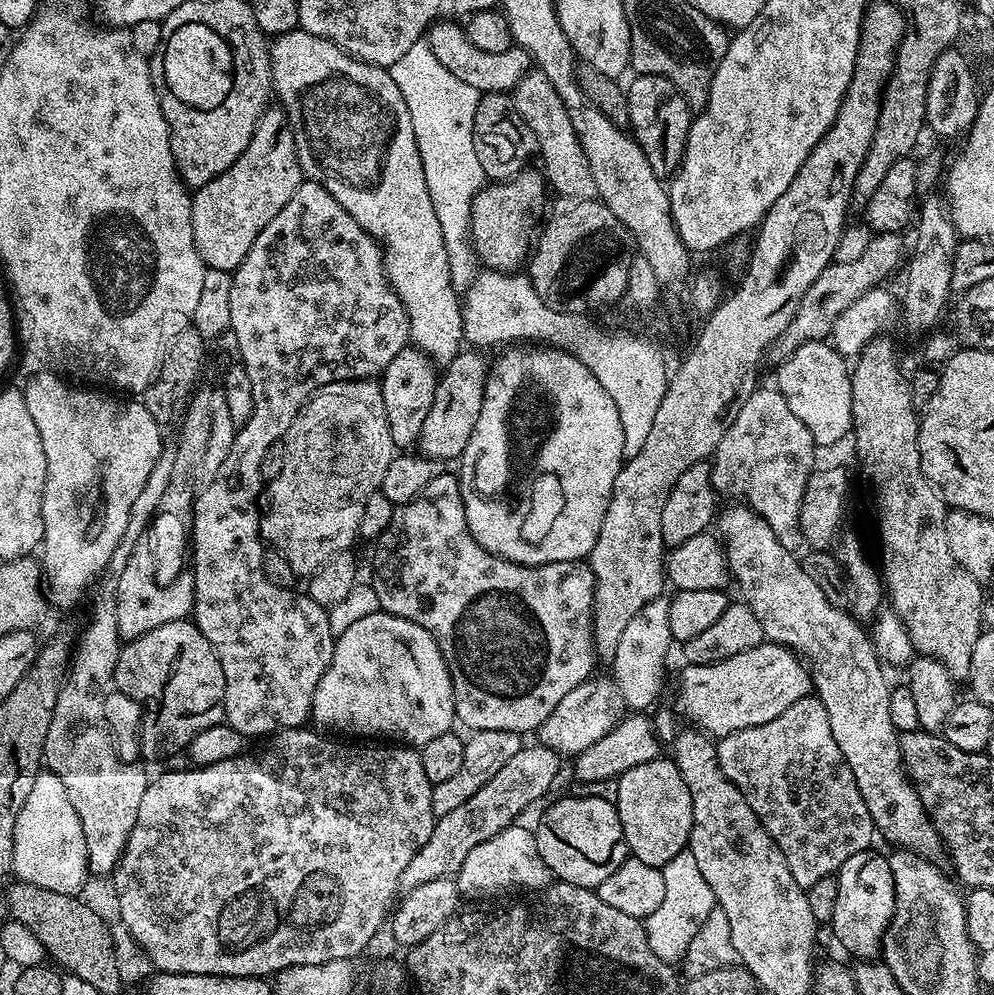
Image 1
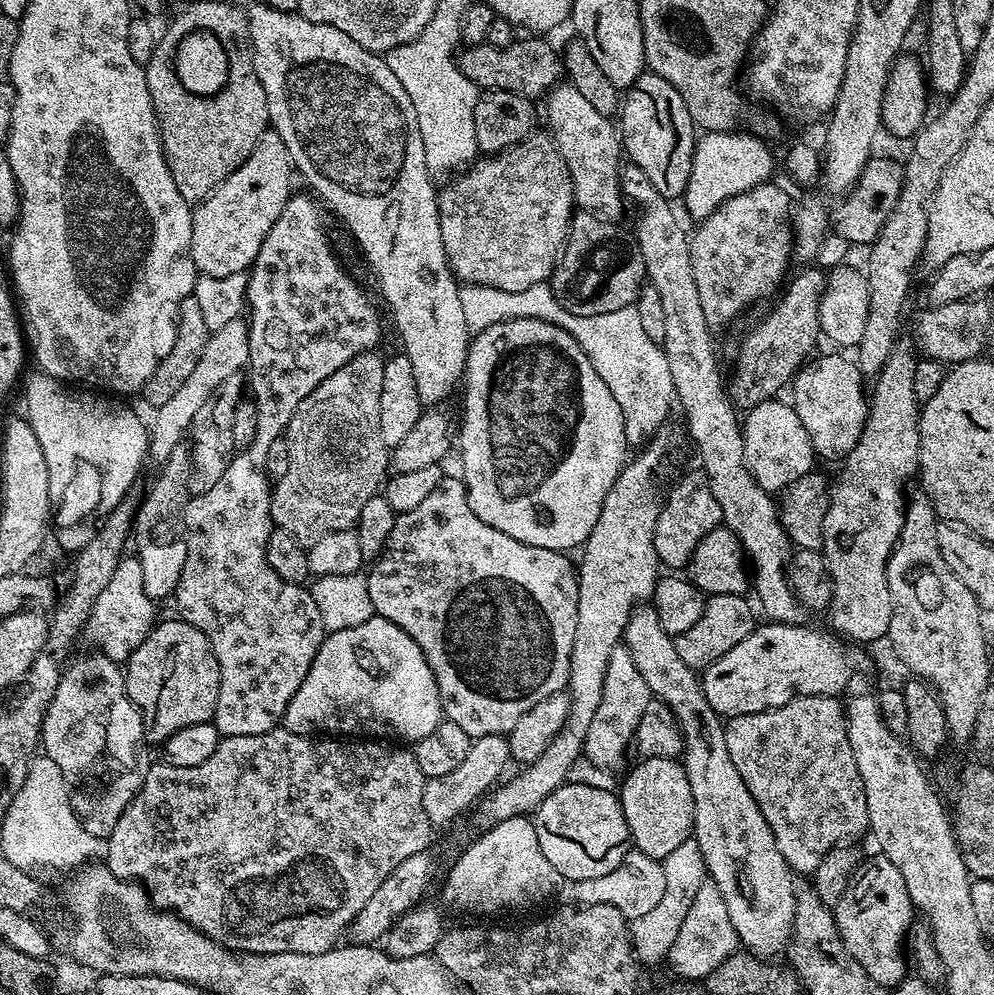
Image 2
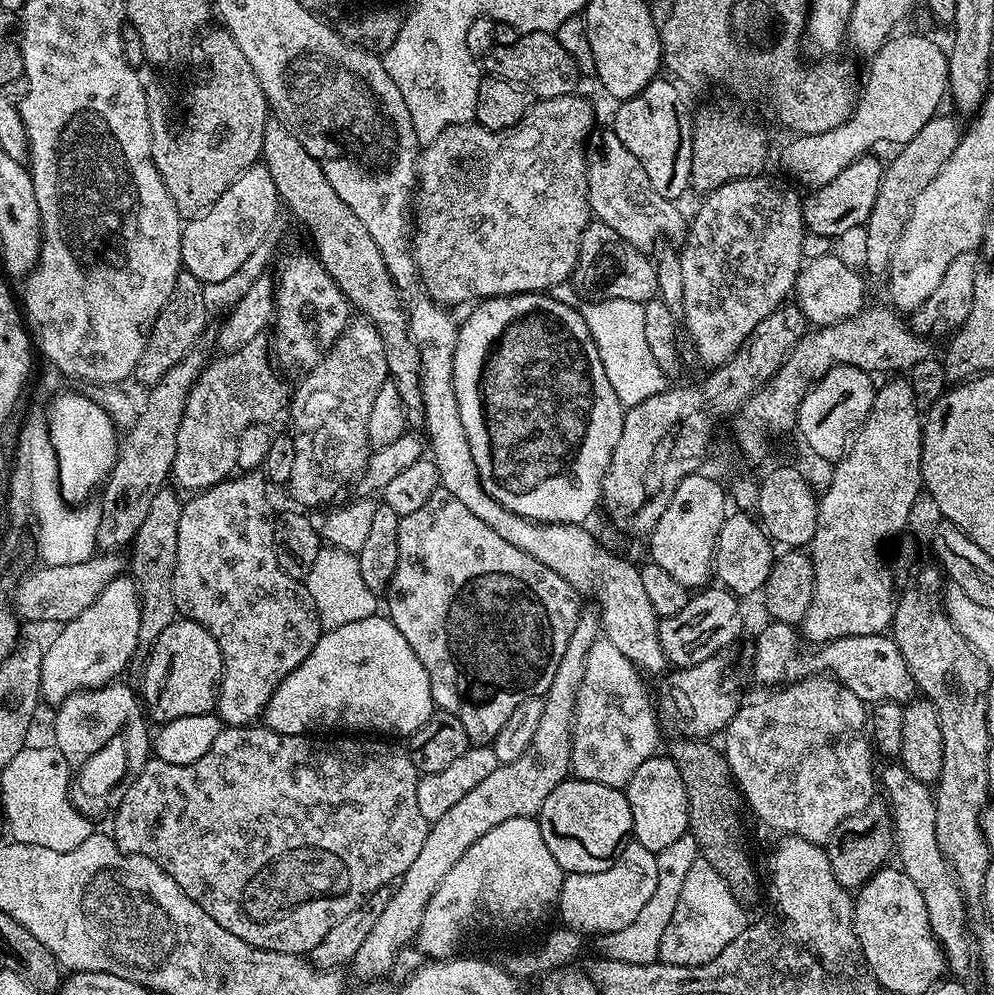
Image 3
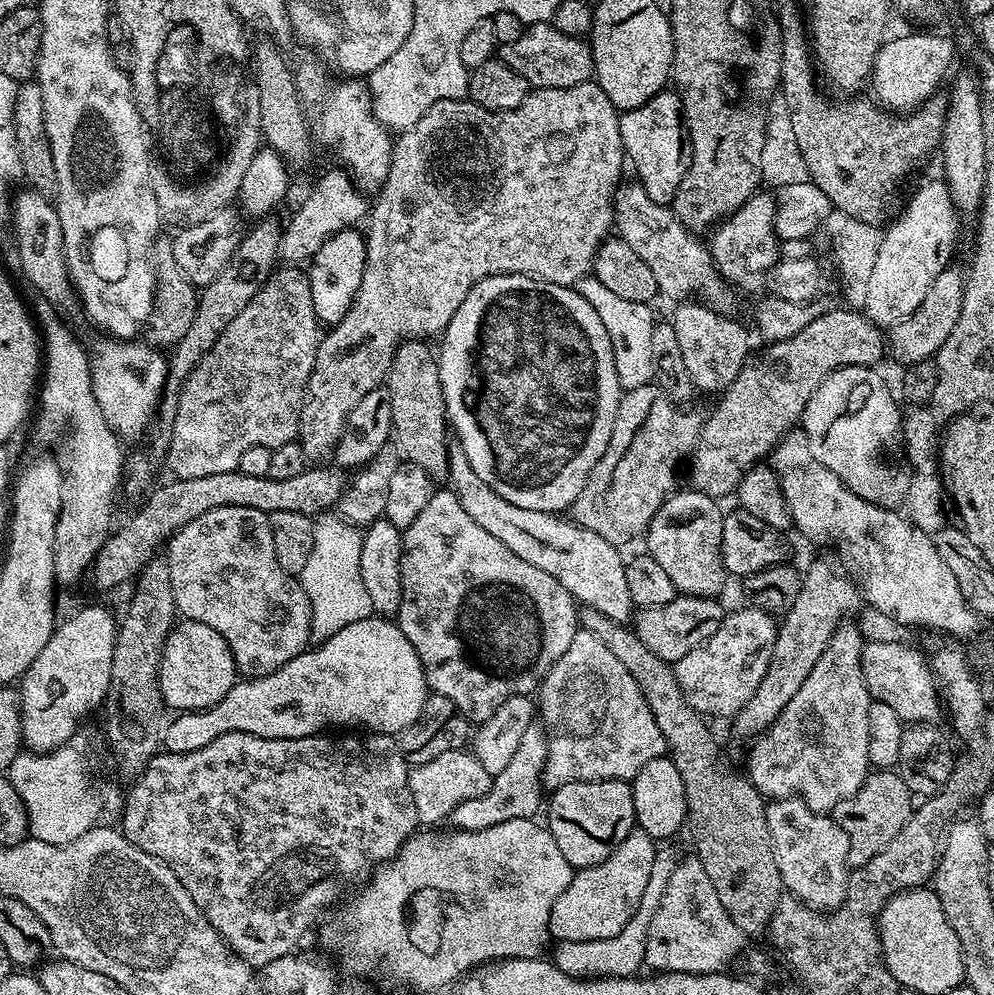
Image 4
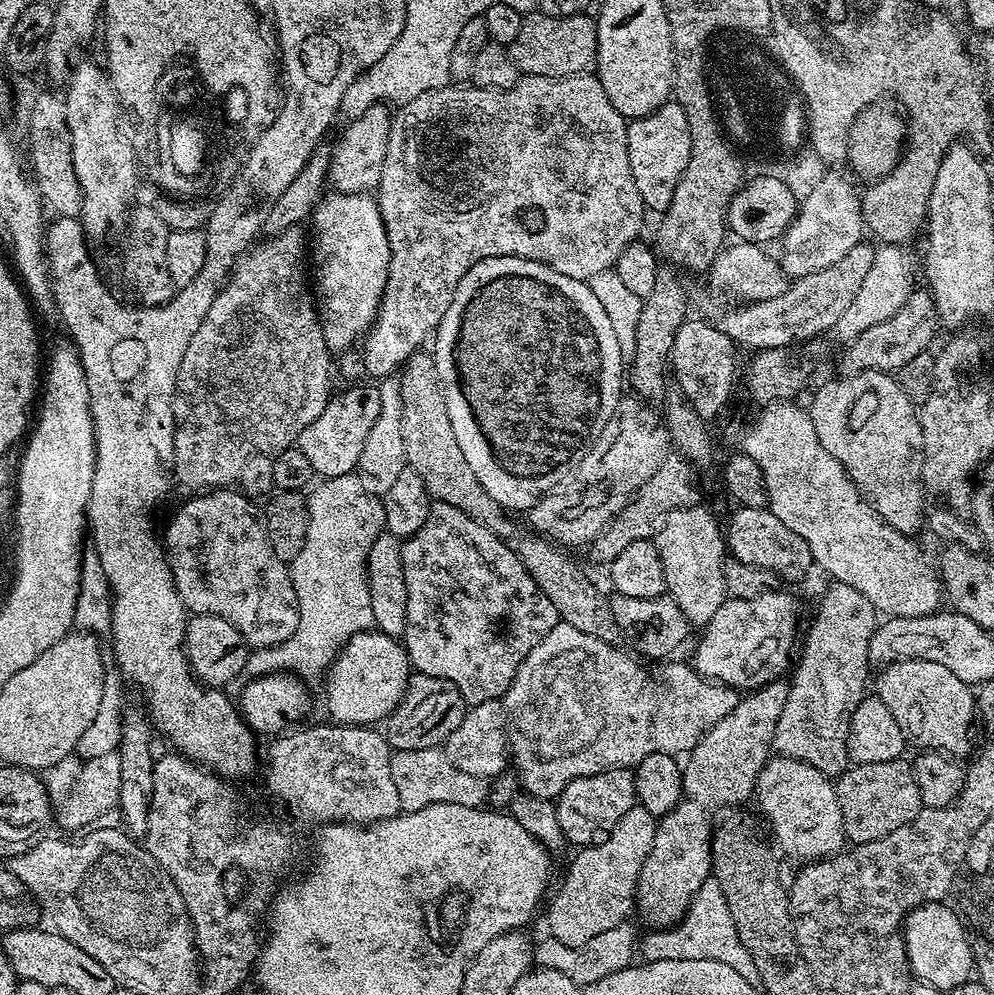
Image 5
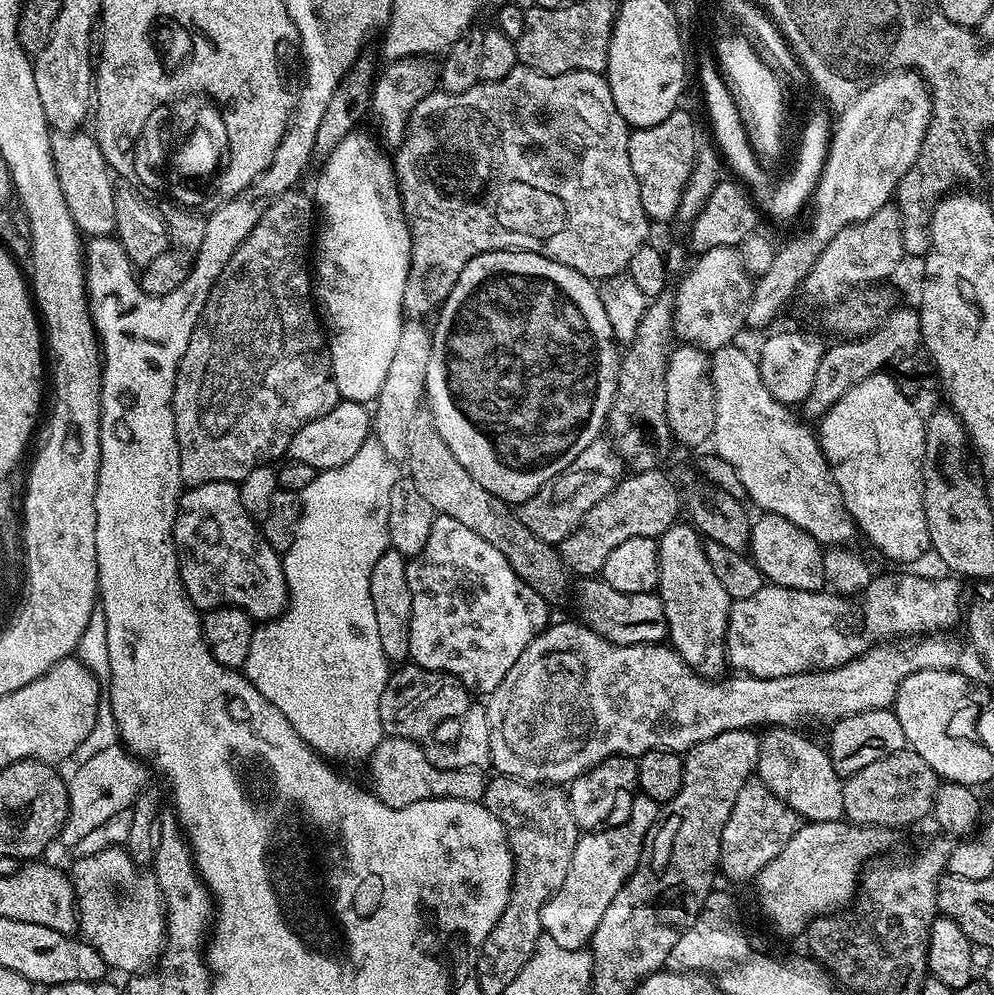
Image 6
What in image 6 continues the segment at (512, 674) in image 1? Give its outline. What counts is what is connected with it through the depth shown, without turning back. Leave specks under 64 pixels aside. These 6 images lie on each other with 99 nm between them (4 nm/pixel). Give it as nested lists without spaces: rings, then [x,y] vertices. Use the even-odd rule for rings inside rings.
[[[436,515],[426,546],[407,561],[405,568],[413,603],[409,616],[411,663],[455,676],[469,693],[491,694],[502,678],[510,674],[510,666],[522,658],[522,650],[549,627],[549,601],[530,590],[530,586],[514,574],[514,566],[510,566],[506,557],[495,546],[490,546],[486,538],[474,534],[474,530],[462,526],[455,518]]]

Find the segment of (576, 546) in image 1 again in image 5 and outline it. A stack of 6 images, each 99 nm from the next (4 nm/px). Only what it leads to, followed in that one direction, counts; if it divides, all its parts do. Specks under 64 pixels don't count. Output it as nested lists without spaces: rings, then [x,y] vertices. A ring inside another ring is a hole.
[[[495,256],[495,257],[494,257],[494,258],[486,258],[486,259],[485,259],[485,260],[479,260],[479,261],[478,261],[478,263],[477,263],[477,264],[476,264],[476,265],[475,265],[475,266],[474,266],[474,267],[473,267],[473,268],[471,268],[471,270],[470,270],[470,271],[468,271],[468,272],[467,272],[467,274],[466,274],[466,275],[464,275],[464,277],[463,277],[463,278],[462,278],[462,282],[458,282],[458,286],[457,286],[457,287],[456,287],[456,293],[455,293],[455,294],[454,294],[454,298],[453,298],[453,299],[452,299],[452,301],[451,301],[451,302],[450,302],[450,310],[446,310],[446,314],[445,314],[445,315],[444,315],[444,317],[443,317],[443,318],[442,318],[442,322],[441,322],[441,323],[440,323],[440,326],[439,326],[439,328],[437,328],[437,329],[436,329],[436,331],[435,331],[435,333],[434,333],[434,341],[435,341],[435,340],[436,340],[436,348],[435,348],[435,347],[434,347],[434,355],[435,355],[435,357],[436,357],[436,365],[437,365],[437,366],[438,366],[438,370],[439,370],[439,371],[440,371],[440,385],[441,385],[441,386],[442,386],[442,390],[443,390],[443,391],[444,391],[444,393],[445,393],[445,394],[446,394],[446,410],[447,410],[447,411],[448,411],[448,413],[449,413],[449,414],[450,414],[450,426],[454,426],[454,438],[458,438],[458,446],[462,446],[462,454],[466,454],[466,462],[470,462],[470,470],[474,470],[474,474],[475,474],[475,476],[476,476],[476,477],[478,477],[478,482],[482,482],[482,486],[483,486],[483,487],[484,487],[484,489],[485,489],[485,490],[486,490],[486,494],[490,494],[490,498],[494,498],[494,502],[498,502],[498,503],[499,503],[499,504],[500,504],[500,505],[502,505],[502,507],[503,507],[503,508],[504,508],[504,509],[506,509],[506,510],[511,510],[511,511],[512,511],[512,512],[513,512],[513,513],[515,513],[515,512],[514,512],[514,511],[516,511],[516,512],[520,512],[520,511],[521,511],[521,512],[520,512],[520,513],[523,513],[523,512],[524,512],[524,511],[525,511],[525,510],[527,510],[527,509],[530,509],[530,508],[533,508],[533,506],[534,506],[534,505],[535,505],[535,504],[536,504],[536,503],[538,503],[538,502],[539,502],[539,501],[540,501],[540,499],[541,499],[541,498],[543,498],[543,496],[545,496],[545,495],[546,495],[546,494],[547,494],[547,492],[548,492],[548,491],[549,491],[549,490],[551,490],[551,488],[553,488],[553,487],[554,487],[554,486],[558,486],[558,485],[559,485],[559,484],[561,484],[561,482],[562,482],[562,481],[563,481],[563,480],[567,480],[567,479],[568,479],[568,477],[569,477],[569,476],[571,476],[571,474],[572,474],[572,469],[573,469],[573,468],[575,468],[575,467],[576,467],[576,465],[577,465],[577,464],[580,464],[580,463],[581,463],[581,462],[582,462],[582,458],[583,458],[583,457],[584,457],[584,456],[585,456],[585,454],[586,454],[586,453],[587,453],[587,452],[588,452],[588,451],[589,451],[589,450],[591,450],[591,448],[592,448],[592,443],[594,443],[594,441],[595,441],[595,440],[596,440],[596,439],[597,439],[597,438],[598,438],[598,434],[602,434],[602,430],[603,430],[603,429],[604,429],[604,427],[605,427],[605,426],[606,426],[606,422],[610,422],[610,418],[611,418],[611,417],[612,417],[612,415],[613,415],[613,414],[614,414],[614,410],[615,410],[615,409],[616,409],[616,408],[617,408],[617,407],[618,407],[618,406],[619,406],[619,404],[620,404],[620,402],[621,402],[621,399],[622,399],[622,391],[621,391],[621,392],[620,392],[620,380],[621,380],[621,384],[622,384],[622,377],[623,377],[623,376],[624,376],[624,375],[625,375],[625,372],[626,372],[626,358],[625,358],[625,357],[624,357],[624,356],[623,356],[623,355],[622,355],[622,353],[621,353],[621,352],[620,352],[620,350],[619,350],[619,346],[618,346],[618,338],[616,338],[616,337],[615,337],[615,336],[614,336],[614,329],[613,329],[613,327],[612,327],[612,325],[611,325],[611,324],[610,324],[610,318],[608,318],[608,317],[607,317],[607,316],[606,316],[606,312],[605,312],[605,310],[603,310],[603,308],[602,308],[602,305],[601,305],[601,303],[600,303],[600,302],[598,302],[598,298],[596,298],[596,297],[595,297],[595,296],[594,296],[594,292],[593,292],[593,290],[592,290],[592,289],[591,289],[591,286],[590,286],[590,284],[589,284],[589,283],[588,283],[588,282],[585,282],[585,281],[582,281],[582,280],[575,280],[575,279],[574,279],[574,278],[566,278],[566,274],[558,274],[558,270],[554,270],[554,269],[553,269],[553,268],[551,268],[551,267],[550,267],[550,266],[546,266],[546,265],[545,265],[545,264],[543,264],[543,263],[542,263],[542,262],[538,262],[538,261],[537,261],[537,260],[527,260],[527,259],[526,259],[526,258],[522,258],[522,257],[521,257],[521,256]]]

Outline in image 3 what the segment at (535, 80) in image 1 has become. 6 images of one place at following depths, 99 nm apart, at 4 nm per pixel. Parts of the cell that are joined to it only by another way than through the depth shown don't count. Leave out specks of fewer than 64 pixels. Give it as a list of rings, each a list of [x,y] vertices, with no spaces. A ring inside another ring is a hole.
[[[610,130],[605,131],[600,157],[588,161],[588,206],[599,223],[610,226],[614,234],[622,234],[630,246],[641,250],[652,250],[663,236],[680,238],[686,232],[686,216],[684,220],[677,205],[662,198],[662,194],[650,186],[642,162],[638,162],[638,158],[634,158]]]

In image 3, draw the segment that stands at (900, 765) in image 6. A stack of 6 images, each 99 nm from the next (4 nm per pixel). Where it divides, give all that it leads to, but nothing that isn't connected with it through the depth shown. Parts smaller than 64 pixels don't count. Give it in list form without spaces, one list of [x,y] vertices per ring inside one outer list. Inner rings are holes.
[[[874,802],[866,806],[866,810],[846,818],[846,822],[837,826],[834,834],[827,840],[826,851],[837,882],[846,889],[859,890],[879,868],[889,863],[894,852],[894,837],[887,803]]]

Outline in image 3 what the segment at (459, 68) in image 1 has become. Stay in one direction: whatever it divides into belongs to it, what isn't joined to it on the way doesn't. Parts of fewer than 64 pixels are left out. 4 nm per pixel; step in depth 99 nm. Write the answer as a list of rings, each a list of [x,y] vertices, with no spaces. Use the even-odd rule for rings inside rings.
[[[526,32],[510,46],[495,44],[482,57],[482,68],[487,75],[508,80],[542,100],[573,95],[576,83],[582,80],[574,58],[562,50],[562,42],[551,32]]]

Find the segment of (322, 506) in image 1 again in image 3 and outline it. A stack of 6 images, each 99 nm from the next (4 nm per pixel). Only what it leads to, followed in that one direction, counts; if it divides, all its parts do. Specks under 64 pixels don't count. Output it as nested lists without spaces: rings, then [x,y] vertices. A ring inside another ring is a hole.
[[[367,322],[349,323],[336,343],[304,380],[290,400],[294,442],[294,471],[286,485],[299,507],[320,508],[328,504],[348,483],[364,473],[370,457],[368,419],[378,390],[390,378],[378,330]]]

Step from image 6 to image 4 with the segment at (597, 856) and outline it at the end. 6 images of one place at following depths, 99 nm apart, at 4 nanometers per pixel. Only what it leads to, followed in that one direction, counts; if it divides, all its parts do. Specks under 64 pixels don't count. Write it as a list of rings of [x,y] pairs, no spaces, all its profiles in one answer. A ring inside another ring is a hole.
[[[633,830],[624,841],[613,848],[606,862],[598,862],[589,868],[581,868],[573,875],[570,886],[562,890],[558,902],[550,910],[548,931],[557,941],[590,942],[598,938],[614,938],[630,922],[630,918],[638,910],[642,902],[642,894],[646,894],[646,882],[650,882],[650,870],[654,870],[654,862],[658,851],[657,841],[652,840],[645,832]]]

